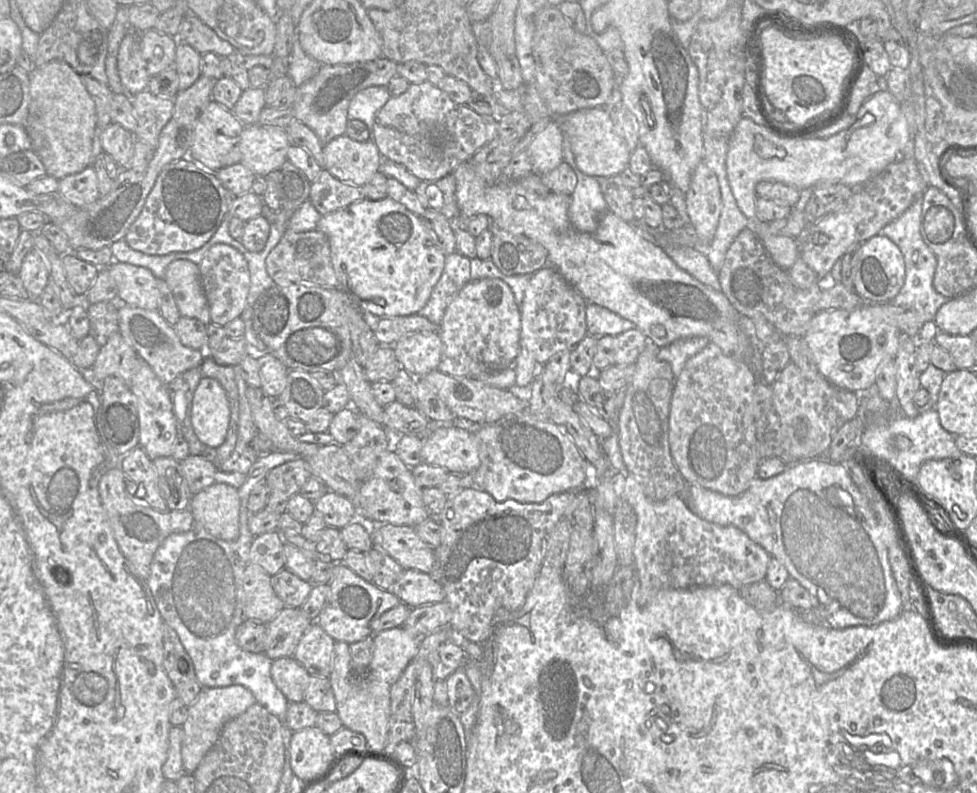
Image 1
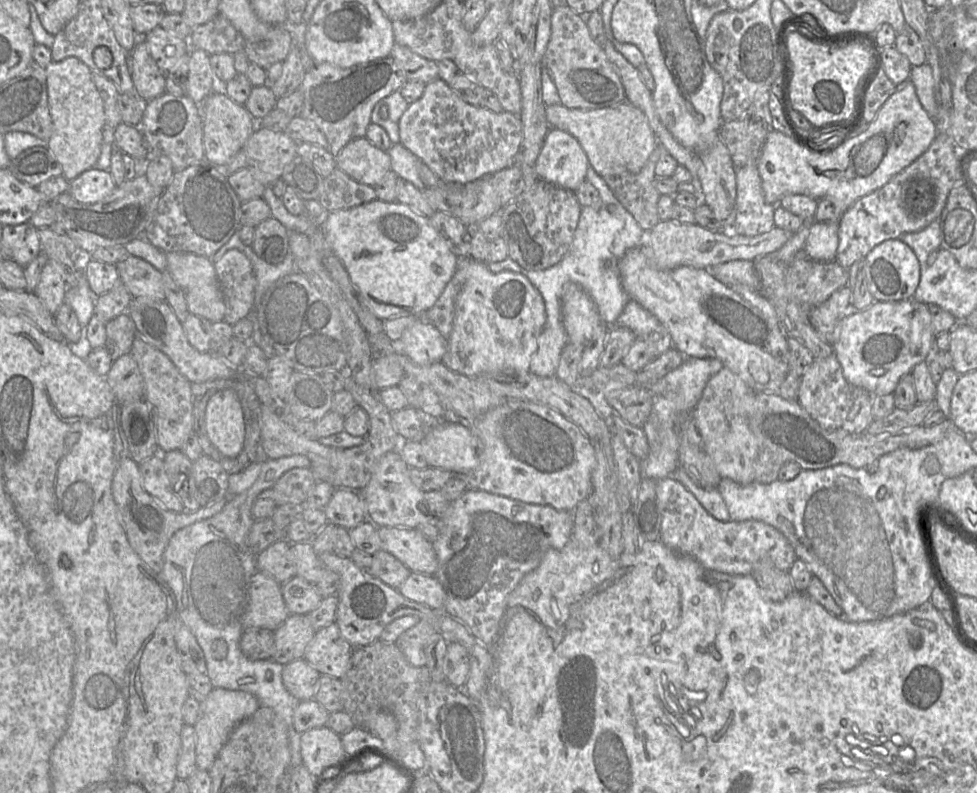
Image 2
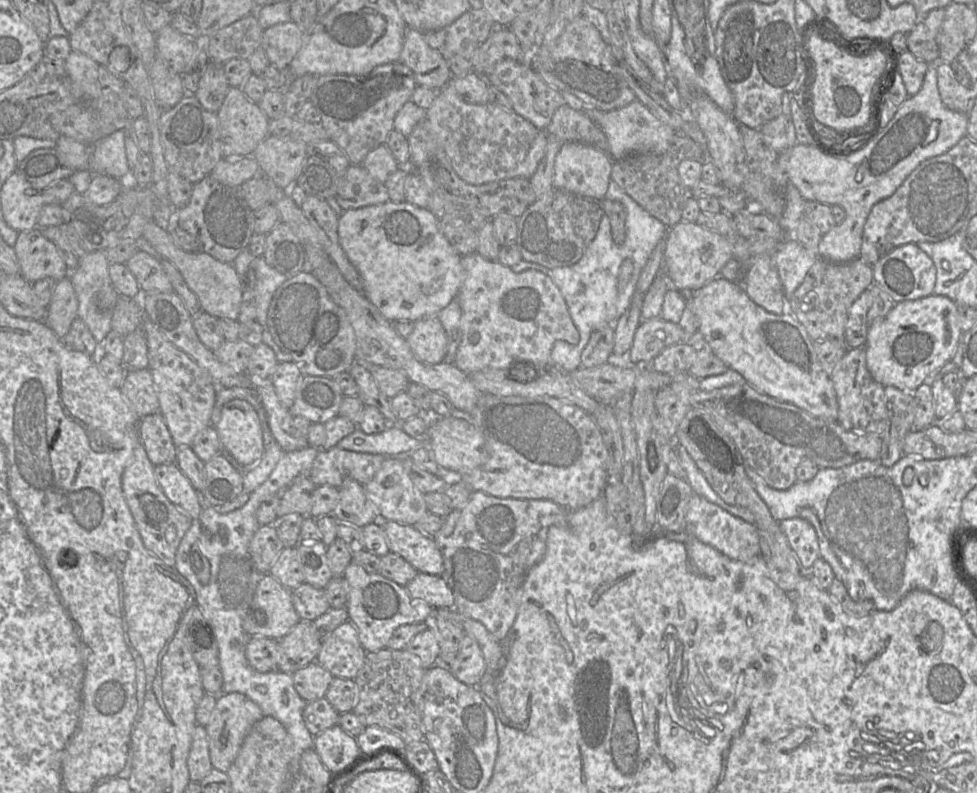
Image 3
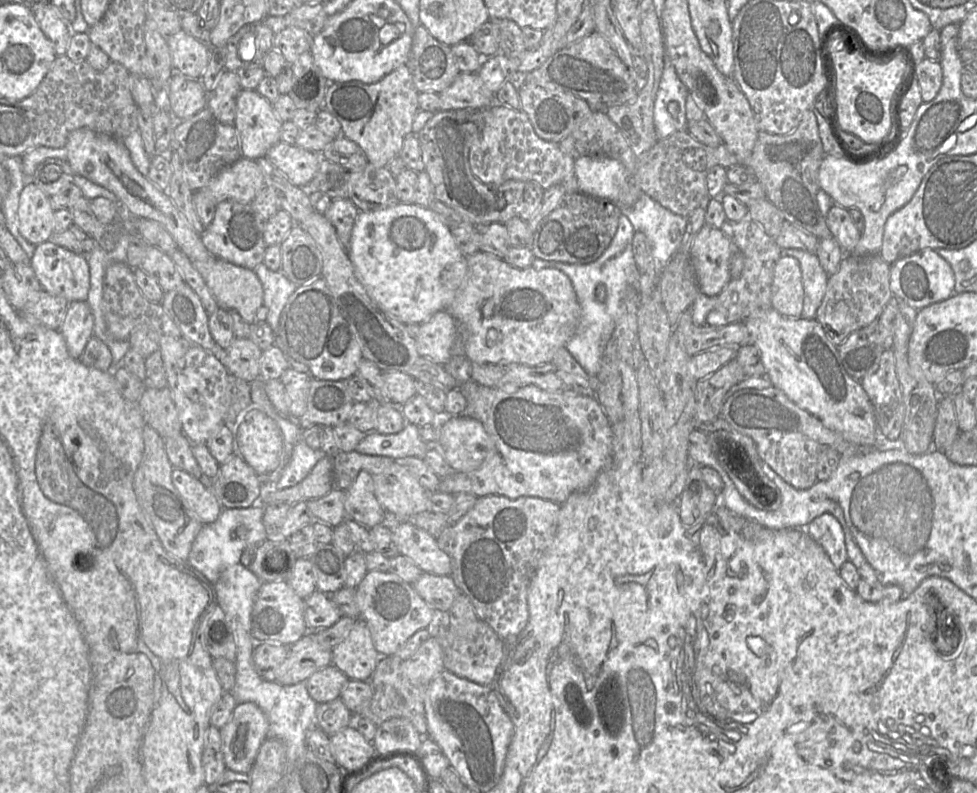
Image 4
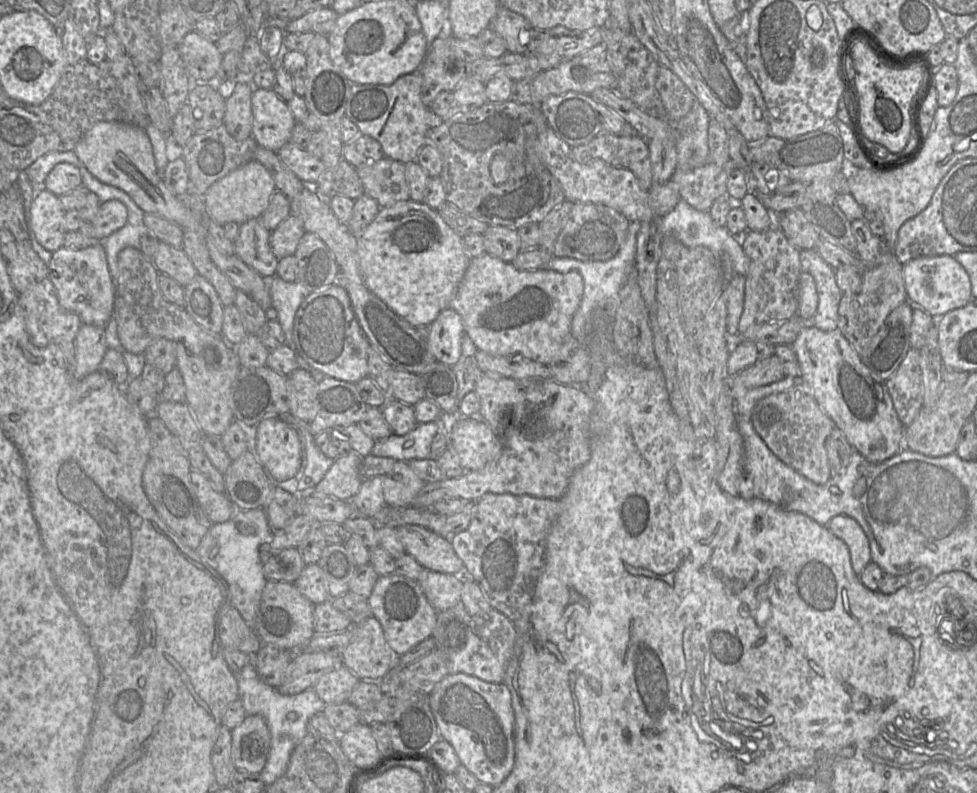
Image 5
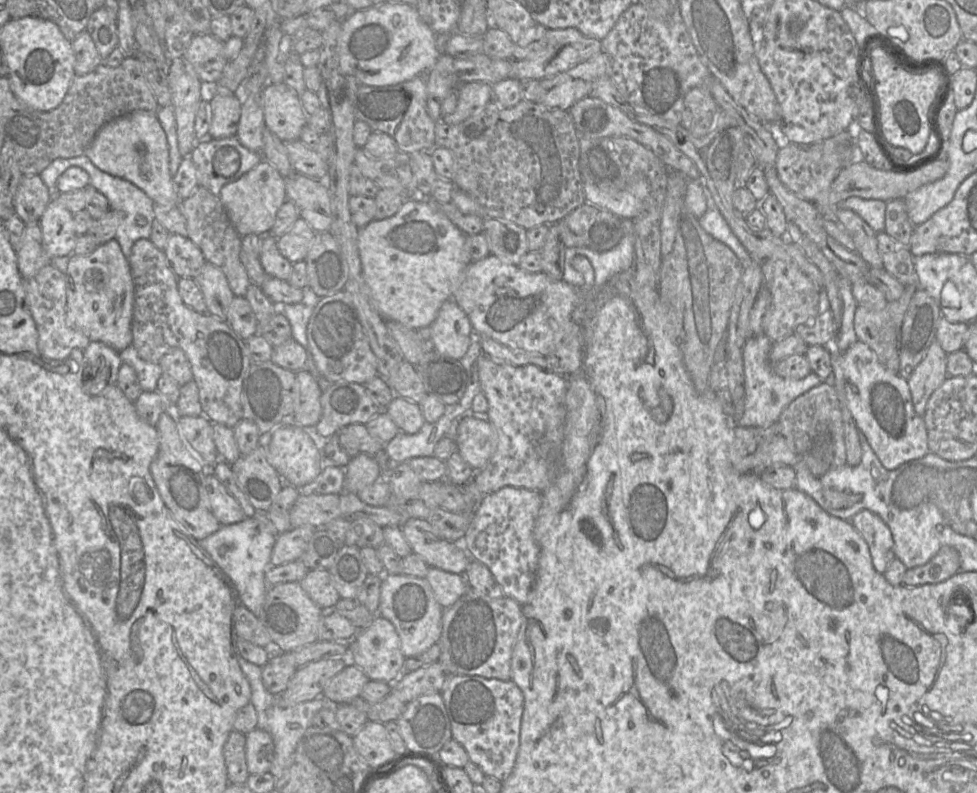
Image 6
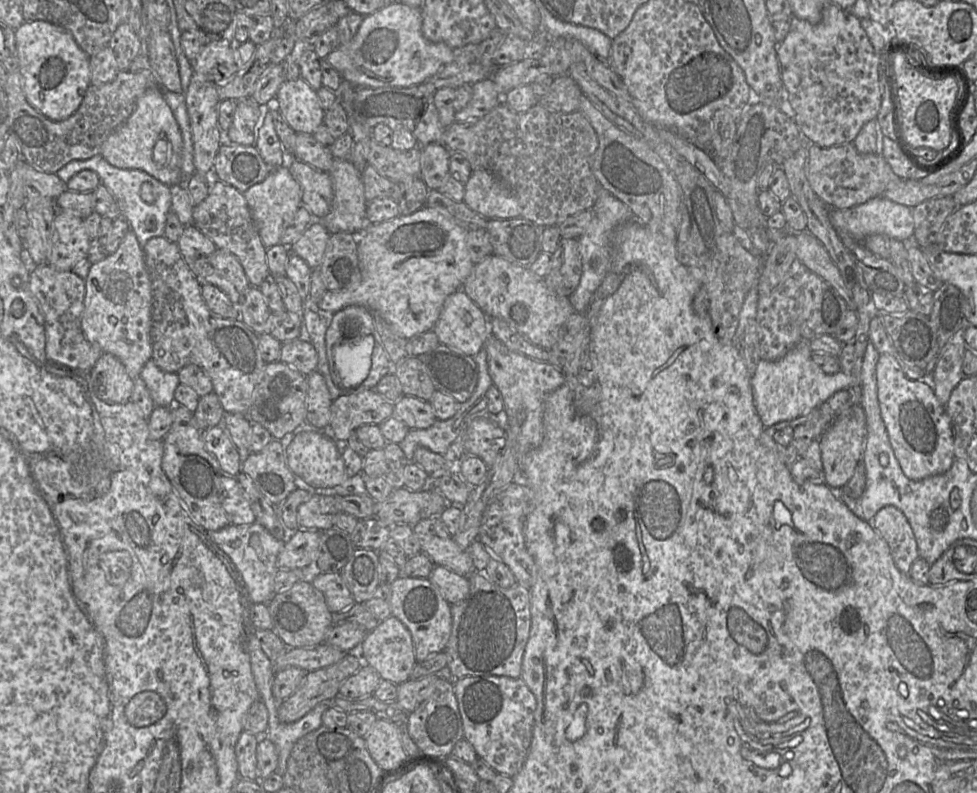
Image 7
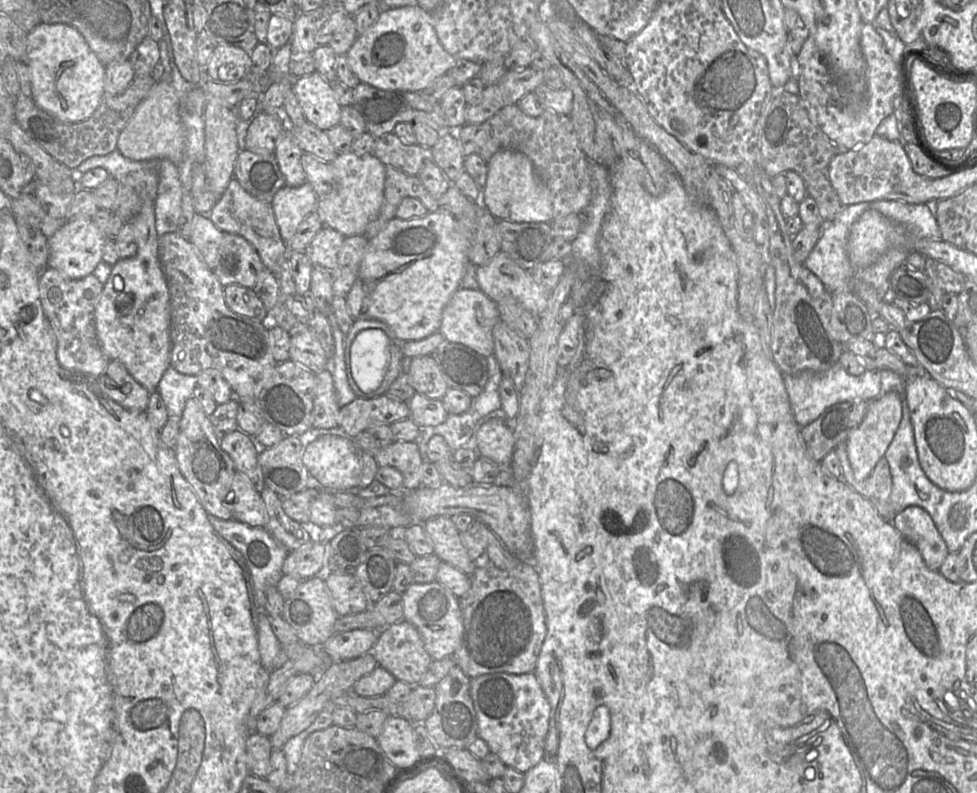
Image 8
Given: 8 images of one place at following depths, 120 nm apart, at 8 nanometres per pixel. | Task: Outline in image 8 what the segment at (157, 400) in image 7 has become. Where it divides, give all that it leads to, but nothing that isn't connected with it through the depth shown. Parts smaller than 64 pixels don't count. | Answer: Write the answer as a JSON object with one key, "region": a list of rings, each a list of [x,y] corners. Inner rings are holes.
{"region":[[[172,367],[165,371],[156,391],[167,408],[168,416],[180,419],[185,404],[192,398],[196,386],[196,376],[181,374]]]}

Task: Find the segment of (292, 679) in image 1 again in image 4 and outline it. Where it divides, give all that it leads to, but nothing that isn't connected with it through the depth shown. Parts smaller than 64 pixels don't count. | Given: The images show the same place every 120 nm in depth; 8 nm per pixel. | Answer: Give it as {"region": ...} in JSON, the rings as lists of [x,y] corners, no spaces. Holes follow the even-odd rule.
{"region":[[[330,664],[313,673],[304,683],[310,697],[317,703],[326,703],[339,698],[349,679]]]}

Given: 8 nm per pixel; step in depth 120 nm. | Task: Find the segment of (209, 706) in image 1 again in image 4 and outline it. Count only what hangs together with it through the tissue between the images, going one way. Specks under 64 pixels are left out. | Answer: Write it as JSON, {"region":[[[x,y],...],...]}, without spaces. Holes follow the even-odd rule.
{"region":[[[252,702],[237,703],[229,721],[219,729],[226,769],[249,773],[262,743],[269,737],[264,712]]]}

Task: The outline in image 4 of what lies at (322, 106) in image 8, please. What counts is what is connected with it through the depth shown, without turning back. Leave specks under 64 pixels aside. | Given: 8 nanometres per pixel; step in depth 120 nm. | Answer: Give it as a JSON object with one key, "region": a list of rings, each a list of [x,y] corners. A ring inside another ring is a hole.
{"region":[[[241,90],[237,97],[236,116],[233,126],[238,131],[244,158],[257,160],[264,157],[271,147],[281,141],[282,123],[269,100],[256,90]]]}

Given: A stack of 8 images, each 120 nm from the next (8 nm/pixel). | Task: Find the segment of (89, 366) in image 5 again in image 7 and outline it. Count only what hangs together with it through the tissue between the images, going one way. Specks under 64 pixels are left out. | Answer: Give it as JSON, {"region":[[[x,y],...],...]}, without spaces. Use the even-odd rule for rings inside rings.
{"region":[[[102,353],[88,376],[90,389],[99,399],[117,404],[130,401],[134,381],[114,355]]]}

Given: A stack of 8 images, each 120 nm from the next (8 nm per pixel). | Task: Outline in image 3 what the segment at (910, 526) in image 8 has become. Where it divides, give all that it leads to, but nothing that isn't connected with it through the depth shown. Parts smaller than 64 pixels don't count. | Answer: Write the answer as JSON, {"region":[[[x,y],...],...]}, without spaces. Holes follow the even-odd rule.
{"region":[[[801,518],[787,519],[780,522],[780,528],[800,562],[802,573],[816,561],[823,560],[816,531],[808,521]]]}

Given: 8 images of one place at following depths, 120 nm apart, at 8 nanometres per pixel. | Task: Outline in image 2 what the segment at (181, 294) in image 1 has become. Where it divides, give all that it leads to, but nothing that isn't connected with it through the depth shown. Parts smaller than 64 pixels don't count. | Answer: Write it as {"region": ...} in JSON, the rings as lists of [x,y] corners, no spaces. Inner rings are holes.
{"region":[[[168,252],[166,269],[183,290],[190,314],[203,317],[211,322],[224,320],[226,306],[217,278],[214,262],[207,257],[184,252]]]}

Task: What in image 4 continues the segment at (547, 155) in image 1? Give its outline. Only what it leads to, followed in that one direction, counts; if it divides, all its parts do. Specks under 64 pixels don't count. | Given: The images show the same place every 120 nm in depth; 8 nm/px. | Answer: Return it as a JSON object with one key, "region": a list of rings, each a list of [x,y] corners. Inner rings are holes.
{"region":[[[607,156],[575,158],[578,192],[603,200],[617,202],[629,181],[625,167]]]}

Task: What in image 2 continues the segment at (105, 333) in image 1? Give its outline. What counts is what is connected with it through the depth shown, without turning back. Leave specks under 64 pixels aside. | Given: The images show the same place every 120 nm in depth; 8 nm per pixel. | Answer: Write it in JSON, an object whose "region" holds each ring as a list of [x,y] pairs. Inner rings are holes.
{"region":[[[125,313],[114,318],[105,327],[107,335],[105,348],[112,360],[129,354],[137,337],[135,324],[129,315]]]}

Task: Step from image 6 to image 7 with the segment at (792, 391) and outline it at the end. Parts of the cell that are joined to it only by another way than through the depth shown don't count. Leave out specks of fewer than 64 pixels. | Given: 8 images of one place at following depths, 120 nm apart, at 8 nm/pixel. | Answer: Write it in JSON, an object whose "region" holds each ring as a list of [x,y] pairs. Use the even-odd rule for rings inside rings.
{"region":[[[800,342],[779,360],[761,360],[757,363],[751,386],[756,412],[765,427],[808,414],[834,393],[858,387],[855,378],[850,374],[825,373],[812,360],[812,355],[809,342]]]}

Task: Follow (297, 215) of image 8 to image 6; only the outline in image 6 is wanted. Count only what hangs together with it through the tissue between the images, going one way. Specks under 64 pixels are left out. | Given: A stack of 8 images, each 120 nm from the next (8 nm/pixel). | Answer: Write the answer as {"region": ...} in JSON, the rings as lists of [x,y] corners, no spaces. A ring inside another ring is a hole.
{"region":[[[263,160],[237,180],[224,185],[219,198],[232,225],[241,236],[264,236],[273,226],[277,211],[287,199],[285,178],[271,163]]]}

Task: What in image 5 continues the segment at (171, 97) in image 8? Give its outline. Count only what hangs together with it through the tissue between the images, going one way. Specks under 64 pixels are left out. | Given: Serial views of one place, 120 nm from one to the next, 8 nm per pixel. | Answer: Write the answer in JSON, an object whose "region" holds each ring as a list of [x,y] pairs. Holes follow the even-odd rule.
{"region":[[[99,122],[81,138],[74,153],[100,182],[126,192],[144,213],[153,213],[177,224],[188,225],[188,209],[157,174],[151,141],[144,130],[123,122]]]}

